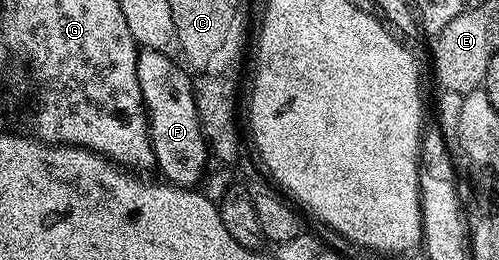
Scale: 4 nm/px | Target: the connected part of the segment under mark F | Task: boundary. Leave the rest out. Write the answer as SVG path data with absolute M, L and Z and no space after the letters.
M139 50L140 93L148 112L150 143L154 146L157 170L162 170L161 178L175 187L193 188L203 182L208 171L208 140L204 134L202 118L198 116L191 76L186 76L187 68L181 62L178 64L174 61L162 52Z

